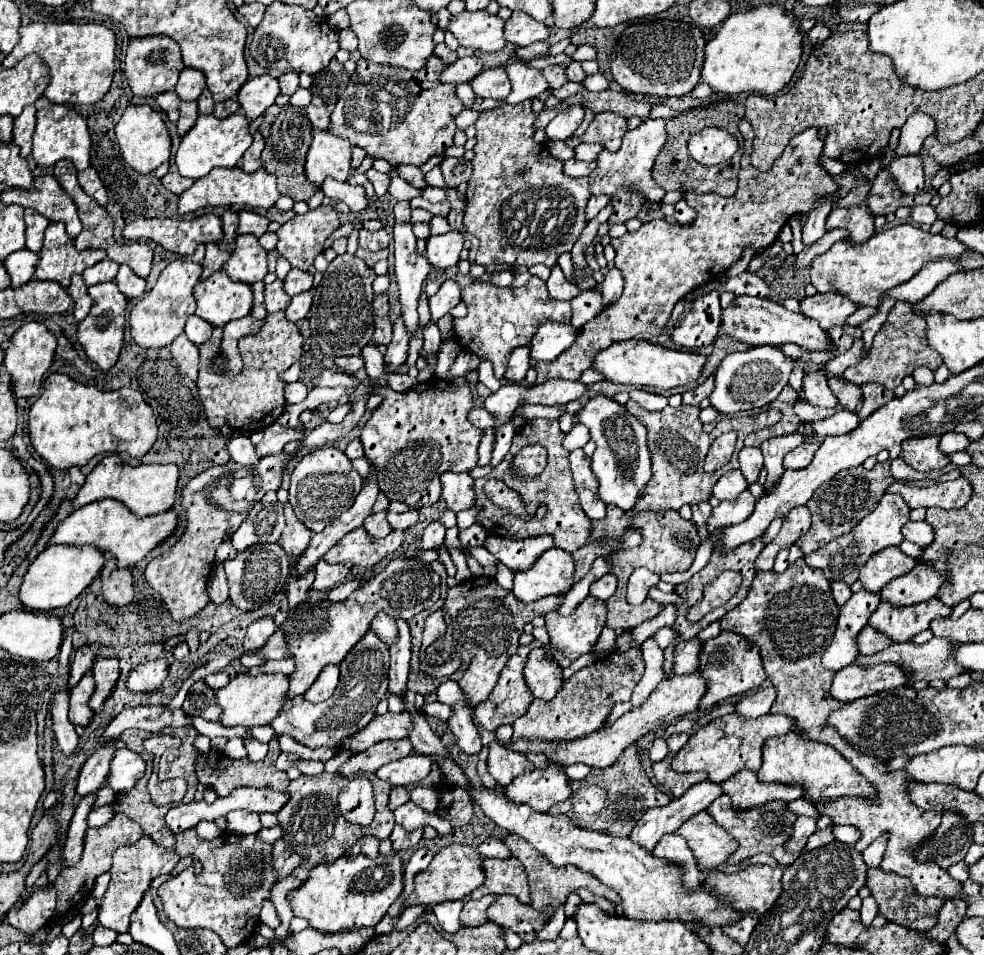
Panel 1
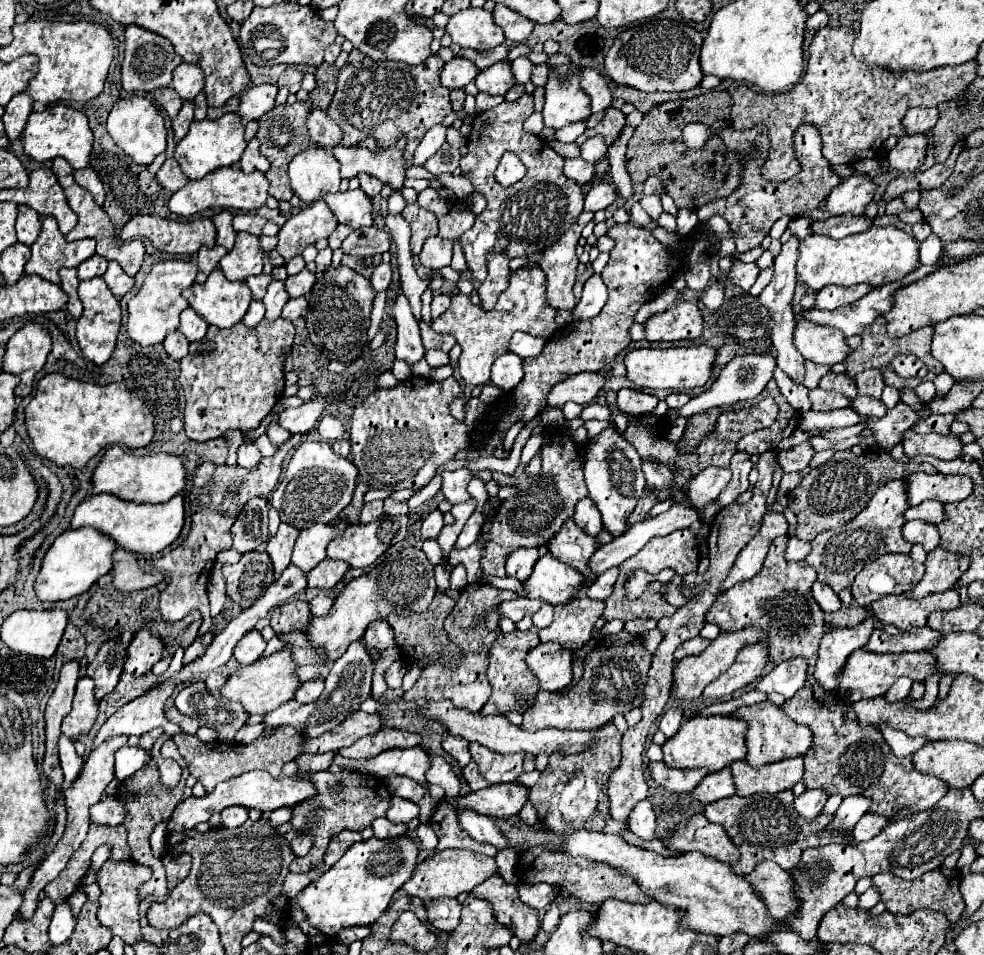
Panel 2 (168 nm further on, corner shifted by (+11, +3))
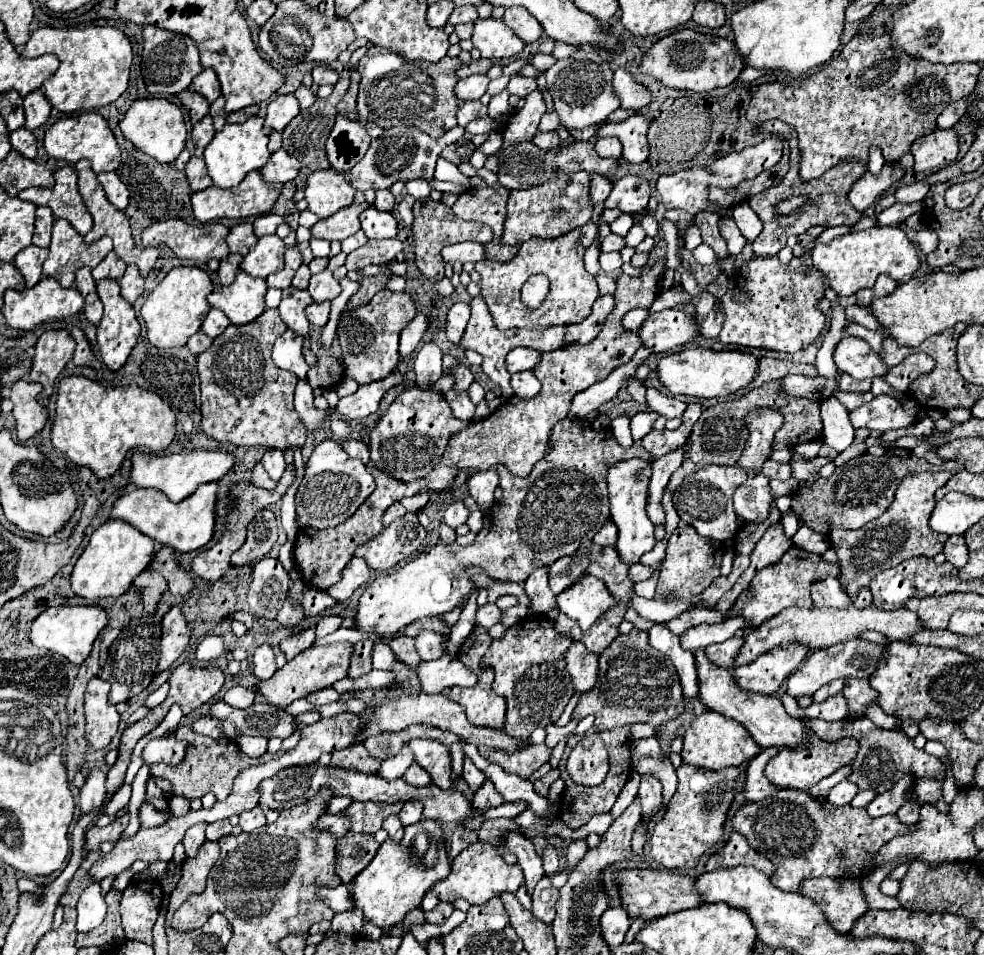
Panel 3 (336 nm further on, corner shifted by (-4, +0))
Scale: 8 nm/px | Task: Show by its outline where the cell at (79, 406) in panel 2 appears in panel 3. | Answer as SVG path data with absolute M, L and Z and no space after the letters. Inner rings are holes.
M65 376L57 390L51 442L73 464L87 466L95 476L111 476L131 448L145 446L151 452L165 450L175 436L175 414L153 392L139 386L103 388L83 376Z

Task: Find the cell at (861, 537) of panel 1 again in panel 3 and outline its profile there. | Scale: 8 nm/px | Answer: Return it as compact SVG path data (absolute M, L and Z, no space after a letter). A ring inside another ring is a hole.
M923 472L923 474L911 474L907 476L901 484L899 490L895 492L895 500L891 506L885 510L883 516L871 520L859 530L831 530L831 546L839 558L841 574L839 582L845 588L845 592L855 598L861 588L869 586L869 582L883 570L897 566L899 562L913 558L913 556L925 556L933 558L935 554L941 552L943 542L947 536L937 534L929 528L929 514L935 506L935 490L941 488L953 472Z

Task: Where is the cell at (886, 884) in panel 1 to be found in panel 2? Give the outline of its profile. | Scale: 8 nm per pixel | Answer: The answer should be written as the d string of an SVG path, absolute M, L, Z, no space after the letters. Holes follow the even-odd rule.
M946 867L932 869L932 871L924 873L924 877L914 879L914 881L900 879L892 873L878 873L876 877L872 877L872 883L880 891L882 903L886 905L886 909L894 915L908 915L908 913L918 911L918 909L934 909L934 911L946 911L948 919L952 923L956 923L966 909L964 899L958 891L958 883L960 883L958 869L946 869Z

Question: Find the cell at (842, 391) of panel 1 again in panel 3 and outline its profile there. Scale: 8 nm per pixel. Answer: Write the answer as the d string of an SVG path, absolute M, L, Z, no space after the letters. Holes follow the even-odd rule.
M841 374L839 390L845 390L845 392L869 392L871 390L871 380L869 378L855 380L855 378L847 376L847 374Z

